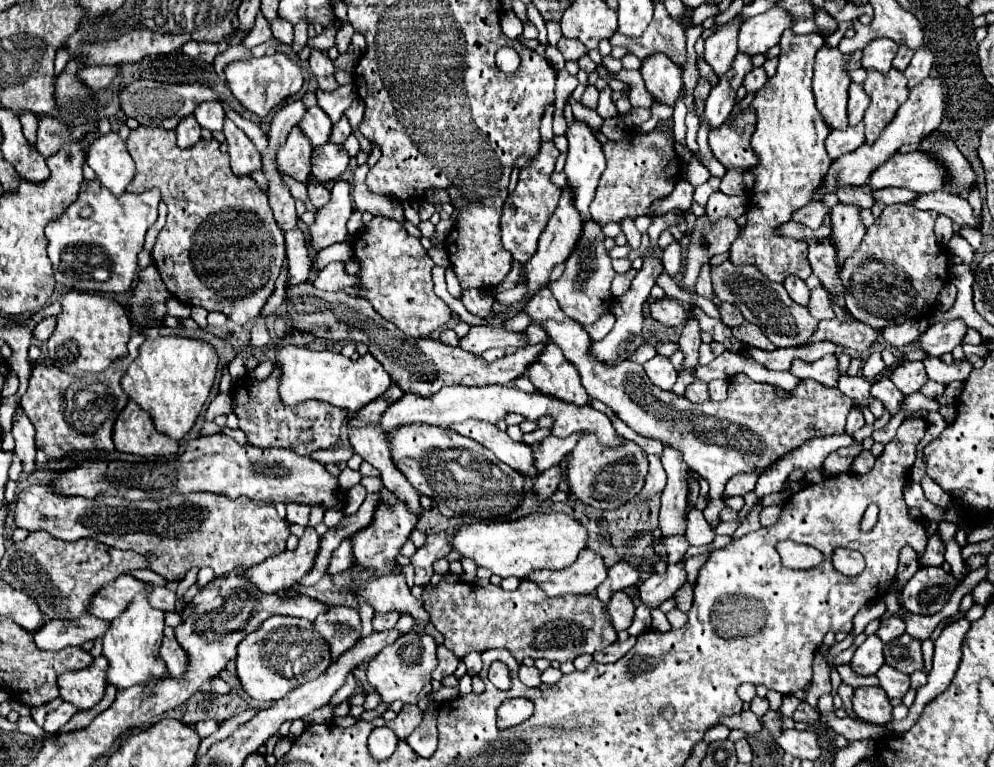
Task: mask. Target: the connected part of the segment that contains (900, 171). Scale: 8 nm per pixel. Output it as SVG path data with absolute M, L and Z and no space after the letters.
M920 151L902 155L894 153L886 163L882 163L874 173L870 173L866 187L882 189L882 187L906 187L916 193L940 191L946 183L946 171L934 159L926 157Z

